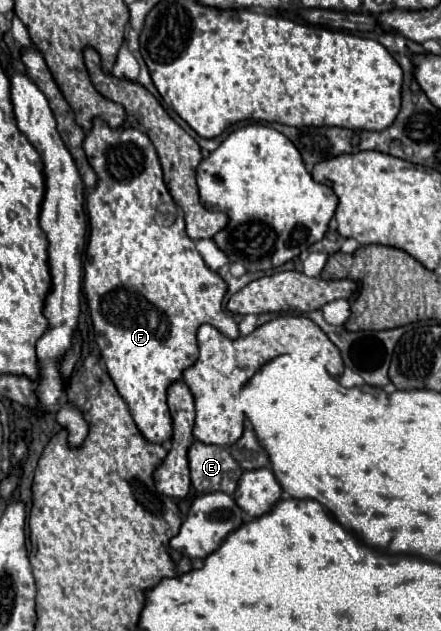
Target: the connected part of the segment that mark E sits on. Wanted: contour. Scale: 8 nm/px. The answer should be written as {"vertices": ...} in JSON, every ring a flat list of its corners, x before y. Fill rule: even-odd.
{"vertices":[[194,441,188,449,188,467,192,487,198,493,224,491,228,495,234,495,238,479,242,475,242,467,238,467,228,449,200,441]]}

